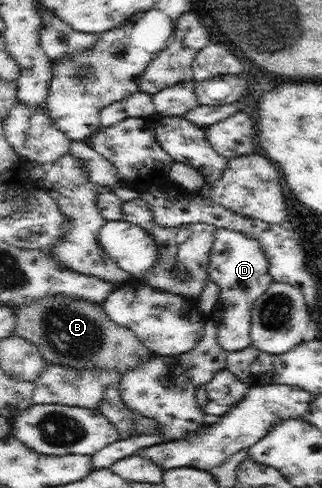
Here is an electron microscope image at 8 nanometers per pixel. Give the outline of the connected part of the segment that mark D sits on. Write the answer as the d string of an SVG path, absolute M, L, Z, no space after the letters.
M219 228L216 238L210 276L211 280L222 286L222 296L220 304L209 318L213 318L218 323L221 330L221 343L226 350L242 351L253 346L252 327L256 301L272 287L276 280L272 273L272 264L260 240L230 228Z

